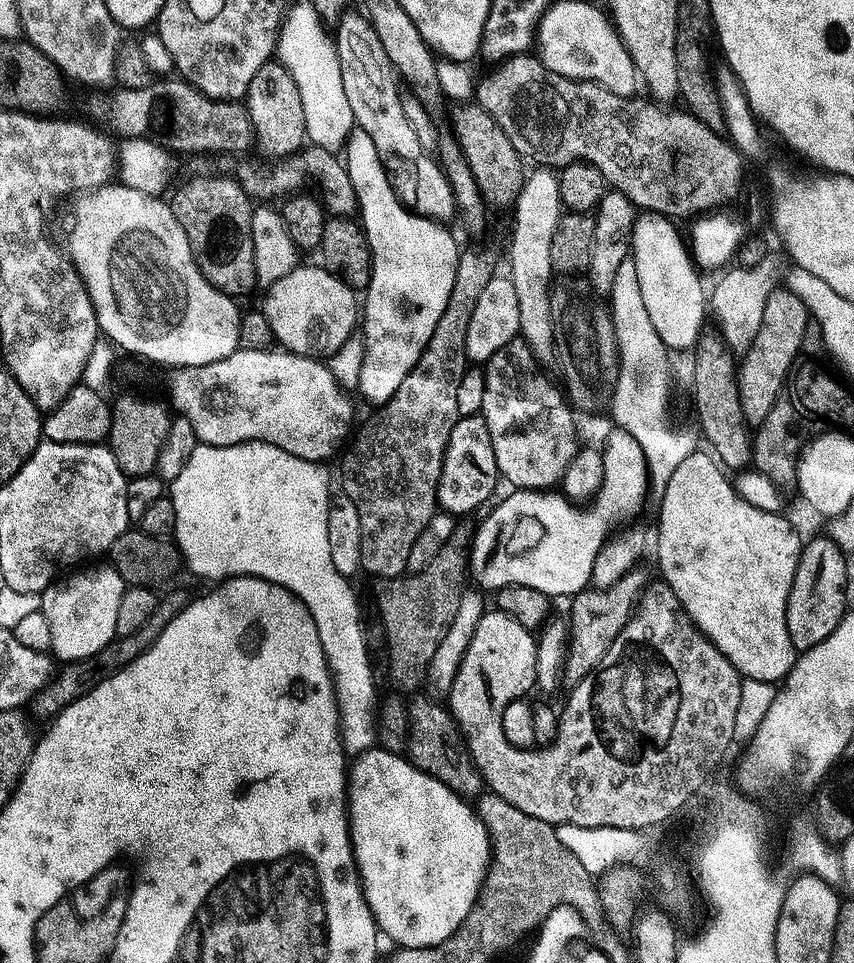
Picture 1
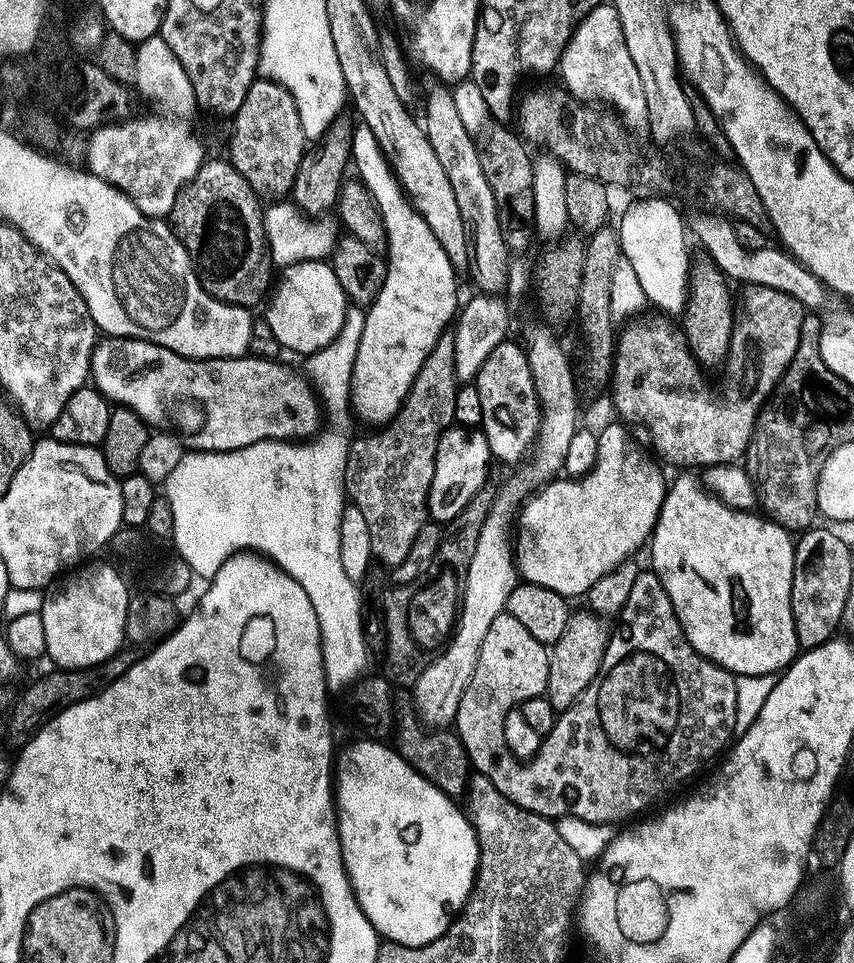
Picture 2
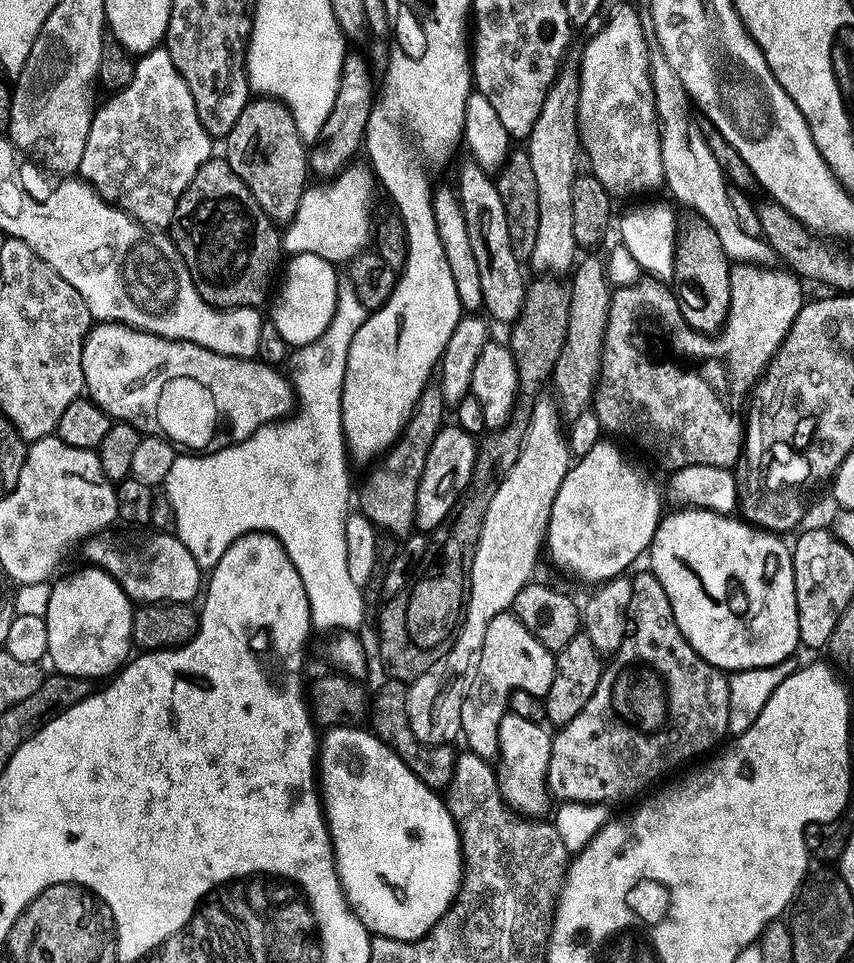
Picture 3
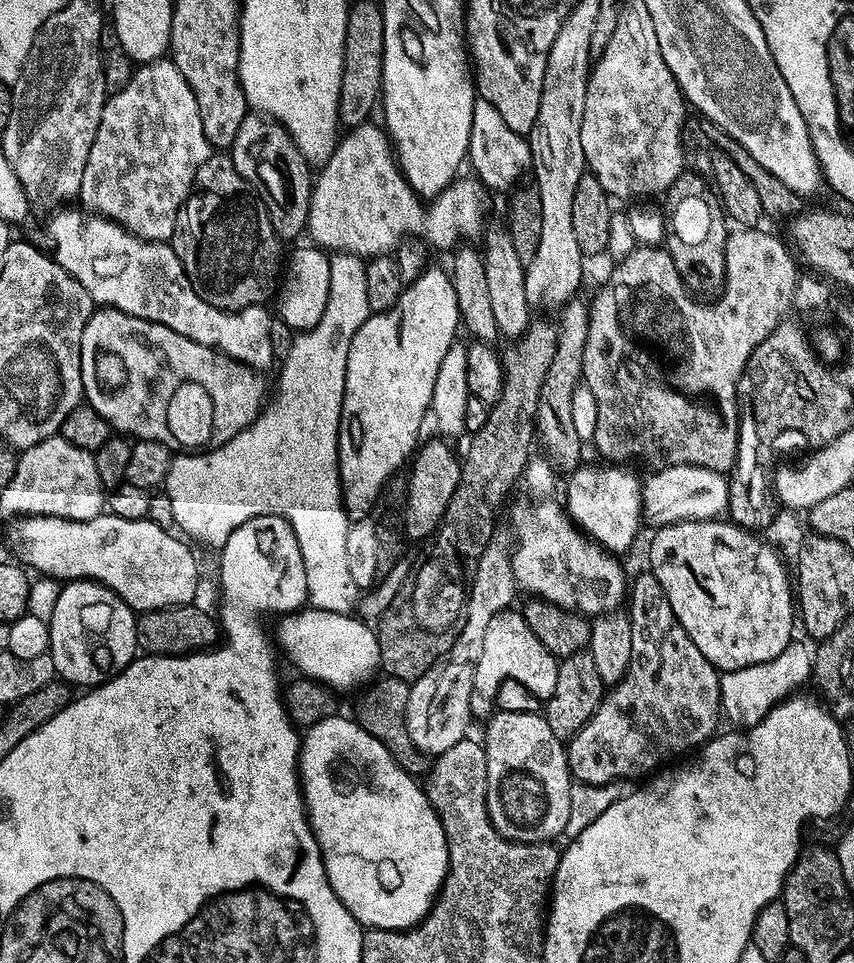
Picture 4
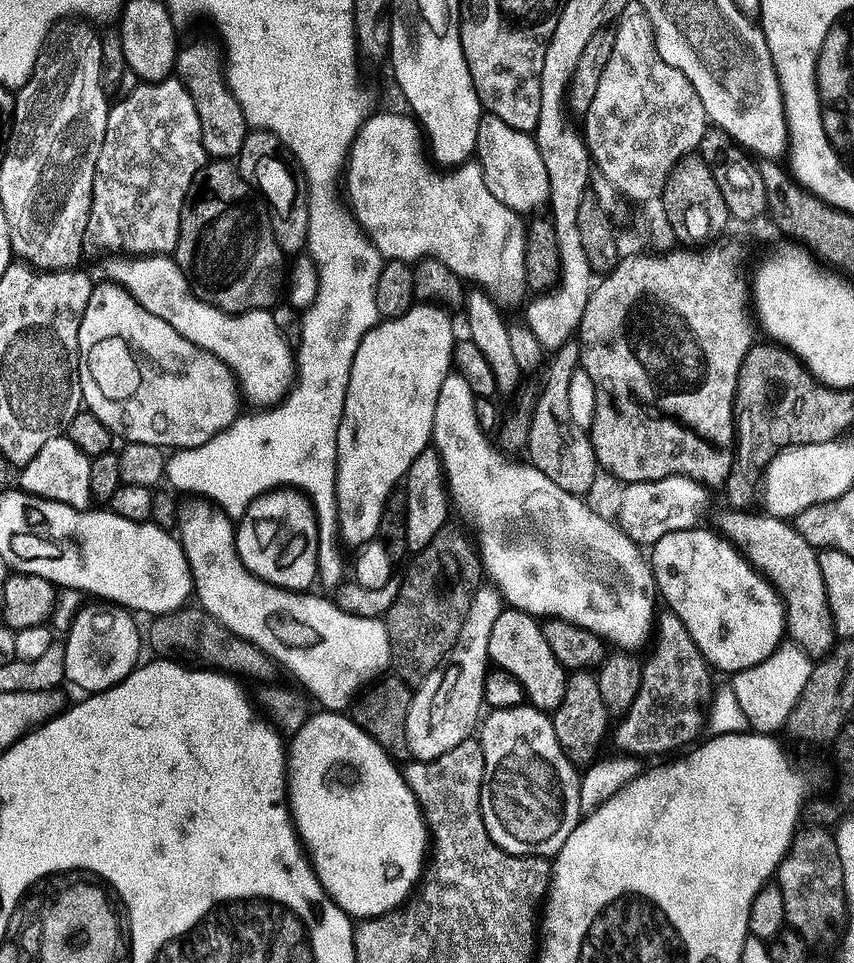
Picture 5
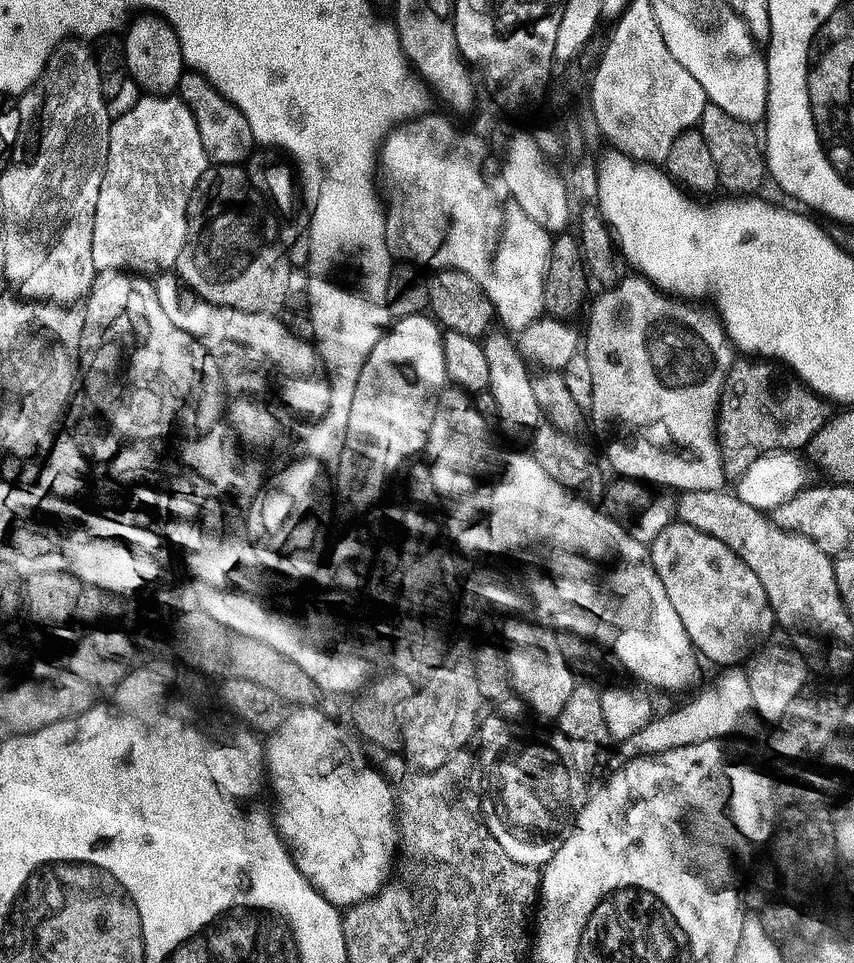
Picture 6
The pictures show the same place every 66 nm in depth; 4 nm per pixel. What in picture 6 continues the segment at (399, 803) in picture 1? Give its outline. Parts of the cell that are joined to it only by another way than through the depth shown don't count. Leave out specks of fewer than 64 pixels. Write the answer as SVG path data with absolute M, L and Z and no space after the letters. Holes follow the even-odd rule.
M319 707L301 708L293 711L293 716L291 713L285 719L283 726L277 732L271 733L267 737L266 772L270 777L271 791L272 788L276 791L276 808L274 807L276 827L281 838L284 839L284 843L288 846L290 860L294 865L295 871L302 873L316 887L317 892L322 894L322 898L326 898L326 902L330 902L333 906L341 910L352 910L357 906L367 905L369 900L385 891L386 885L389 883L388 875L392 872L392 863L395 862L396 856L398 860L398 849L402 844L402 832L398 827L398 801L388 777L369 759L366 752L363 752L359 748L361 745L353 739L349 729L347 727L344 729L338 721L331 720L326 713L320 711L321 709Z

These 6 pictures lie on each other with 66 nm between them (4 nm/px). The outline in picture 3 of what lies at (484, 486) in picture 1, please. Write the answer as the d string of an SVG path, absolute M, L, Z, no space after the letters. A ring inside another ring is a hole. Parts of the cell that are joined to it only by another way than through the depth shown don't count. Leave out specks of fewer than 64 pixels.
M445 426L434 438L434 446L430 446L430 458L426 458L426 474L422 474L422 482L418 486L418 506L416 507L416 528L425 533L435 533L448 517L456 511L465 492L472 486L472 475L476 472L478 440L471 431L459 426Z

